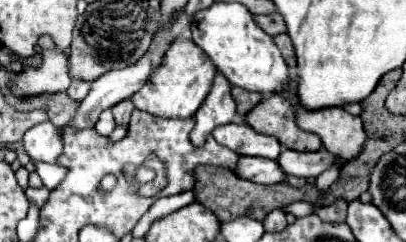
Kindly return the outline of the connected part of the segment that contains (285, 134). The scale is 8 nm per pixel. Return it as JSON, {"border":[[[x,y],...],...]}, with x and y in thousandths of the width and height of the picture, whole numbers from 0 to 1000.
{"border":[[[682,384],[658,393],[628,450],[618,450],[603,483],[603,508],[638,550],[682,566],[687,591],[707,616],[786,624],[796,607],[791,574],[776,550],[732,533],[717,426]]]}

